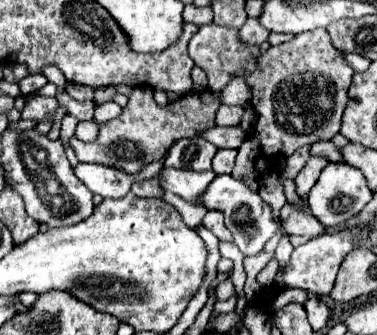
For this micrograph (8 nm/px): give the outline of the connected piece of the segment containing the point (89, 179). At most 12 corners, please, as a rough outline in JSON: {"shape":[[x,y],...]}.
{"shape":[[164,160],[140,174],[124,174],[104,164],[82,164],[74,174],[92,194],[122,198],[132,182],[152,178]]}

